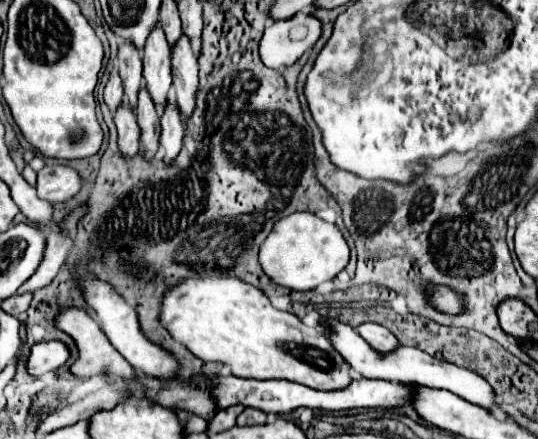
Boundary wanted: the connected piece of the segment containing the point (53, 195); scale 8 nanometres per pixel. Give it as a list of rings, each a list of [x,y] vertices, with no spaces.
[[[44,166],[38,172],[36,192],[52,204],[70,200],[80,190],[80,176],[70,166]]]

